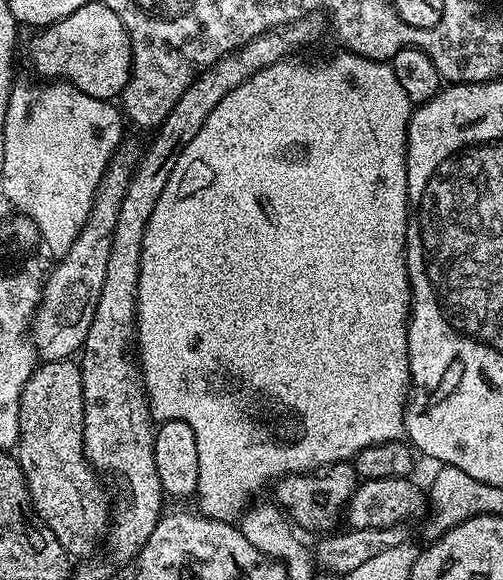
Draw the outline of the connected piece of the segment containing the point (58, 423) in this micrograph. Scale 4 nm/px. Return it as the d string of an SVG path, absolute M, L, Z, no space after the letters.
M41 361L30 376L20 397L19 450L18 461L24 473L36 515L52 529L54 536L58 536L58 544L62 544L62 548L73 559L84 560L95 555L92 553L95 552L100 537L103 534L105 537L110 526L110 494L101 475L93 470L88 457L84 455L84 392L80 368L75 361Z

